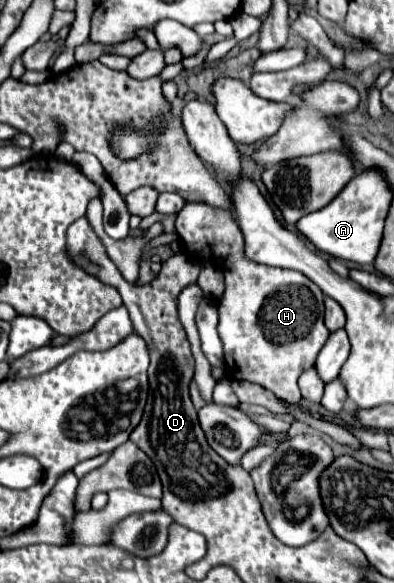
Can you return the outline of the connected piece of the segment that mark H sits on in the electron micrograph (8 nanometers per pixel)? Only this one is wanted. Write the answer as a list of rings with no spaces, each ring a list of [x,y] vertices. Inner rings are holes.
[[[187,203],[177,215],[175,227],[179,231],[179,239],[185,249],[196,255],[198,259],[216,262],[225,273],[225,293],[217,301],[217,309],[219,309],[217,331],[223,343],[227,377],[235,381],[257,383],[289,403],[299,403],[301,393],[297,387],[297,379],[305,369],[315,365],[317,353],[329,339],[329,331],[323,323],[323,311],[325,311],[323,291],[317,289],[317,285],[309,281],[309,277],[305,277],[303,273],[269,267],[247,259],[243,251],[243,233],[235,223],[233,215],[225,209],[215,209],[207,203]]]

